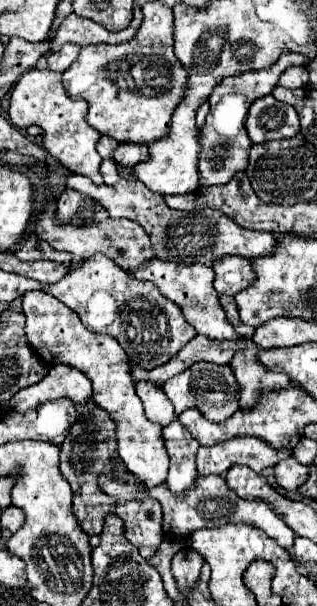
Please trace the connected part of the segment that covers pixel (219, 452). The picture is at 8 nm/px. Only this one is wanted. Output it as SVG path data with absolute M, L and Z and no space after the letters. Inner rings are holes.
M239 436L227 442L215 444L213 448L199 448L197 452L197 470L201 476L217 474L223 476L231 466L243 464L255 472L261 472L267 466L275 466L277 462L291 456L291 450L273 452L263 440L253 436Z

